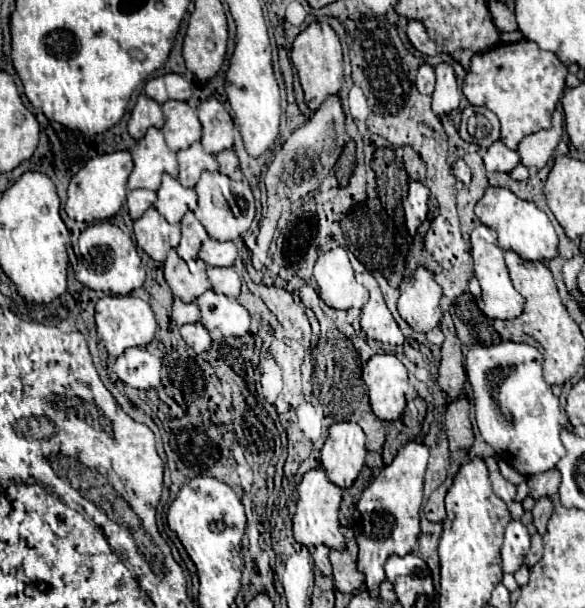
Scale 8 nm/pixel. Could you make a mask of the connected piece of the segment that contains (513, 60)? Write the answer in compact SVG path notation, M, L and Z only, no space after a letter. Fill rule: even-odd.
M533 41L501 43L487 53L479 53L471 61L471 69L463 81L463 95L471 105L491 109L501 121L501 141L509 149L517 149L523 137L551 127L551 115L561 99L567 77L563 65L553 53L539 49Z

